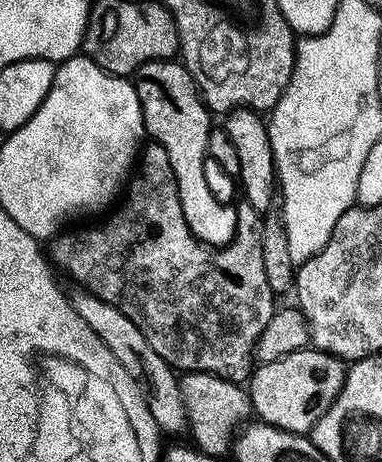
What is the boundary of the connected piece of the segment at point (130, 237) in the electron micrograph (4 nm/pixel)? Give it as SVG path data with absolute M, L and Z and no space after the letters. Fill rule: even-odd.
M156 142L144 145L127 190L128 186L125 201L123 196L102 224L94 228L77 228L74 232L65 230L52 237L50 248L47 248L48 259L54 265L57 263L84 291L103 298L103 302L115 306L115 310L123 310L123 314L143 330L143 338L147 338L155 354L178 373L206 372L224 380L248 381L255 367L257 339L275 311L275 294L271 286L267 286L267 273L263 271L262 213L257 212L255 206L238 203L237 235L225 247L211 248L213 262L209 264L209 245L191 234L183 218L179 186L171 170L171 158L167 158L163 146Z

